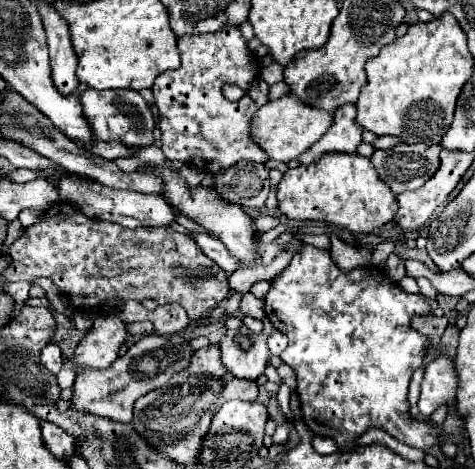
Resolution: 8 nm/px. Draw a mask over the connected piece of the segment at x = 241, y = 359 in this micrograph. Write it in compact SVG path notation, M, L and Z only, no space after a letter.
M266 320L266 326L262 332L252 332L242 324L238 330L228 330L226 336L220 340L220 352L222 362L226 368L246 380L256 380L260 374L264 374L270 350L268 350L268 338L274 332L274 326Z

